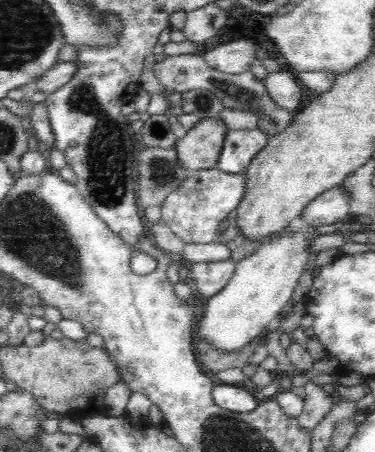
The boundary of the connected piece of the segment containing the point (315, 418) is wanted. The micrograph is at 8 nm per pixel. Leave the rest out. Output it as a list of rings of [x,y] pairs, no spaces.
[[[305,383],[303,387],[306,396],[303,399],[303,411],[298,416],[298,422],[304,429],[314,430],[336,404],[333,397],[324,392],[321,386]]]

